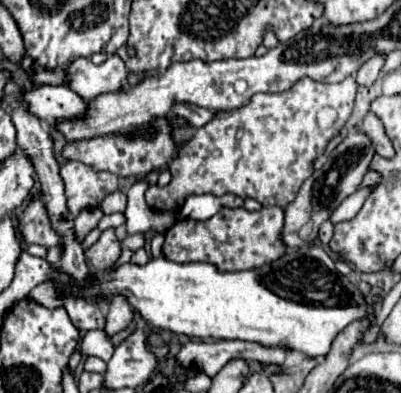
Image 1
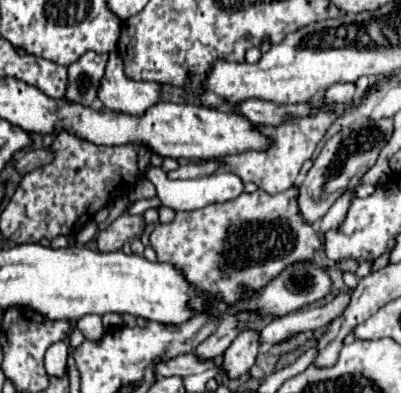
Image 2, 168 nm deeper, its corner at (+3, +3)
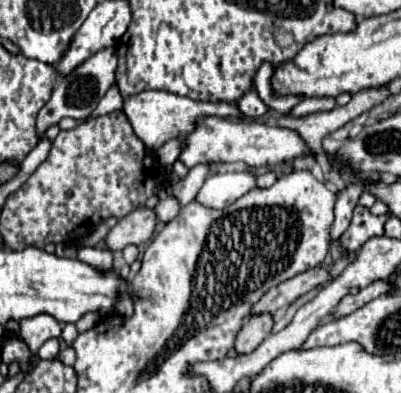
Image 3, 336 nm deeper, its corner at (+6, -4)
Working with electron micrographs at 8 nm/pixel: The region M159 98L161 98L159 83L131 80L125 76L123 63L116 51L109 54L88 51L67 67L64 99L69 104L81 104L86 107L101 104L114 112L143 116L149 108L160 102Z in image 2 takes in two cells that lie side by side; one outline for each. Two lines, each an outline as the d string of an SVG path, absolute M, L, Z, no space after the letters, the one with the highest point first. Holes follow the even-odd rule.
M88 51L67 67L65 101L94 107L99 104L101 79L108 62L107 53Z
M118 52L108 54L106 70L98 93L99 104L114 112L131 116L143 116L149 108L158 104L161 86L152 81L136 81L127 78Z

